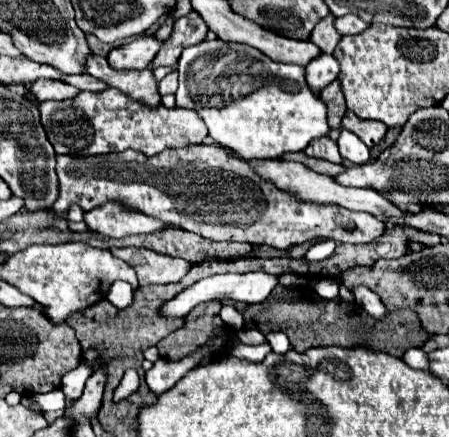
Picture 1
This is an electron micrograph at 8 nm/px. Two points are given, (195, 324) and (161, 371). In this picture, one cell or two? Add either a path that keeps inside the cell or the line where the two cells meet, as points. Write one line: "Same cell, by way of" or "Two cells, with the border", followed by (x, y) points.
Two cells, with the border (160, 358), (168, 359), (168, 361), (180, 361), (180, 359), (192, 355), (192, 353), (199, 351), (202, 347), (207, 346), (211, 340), (222, 338)

